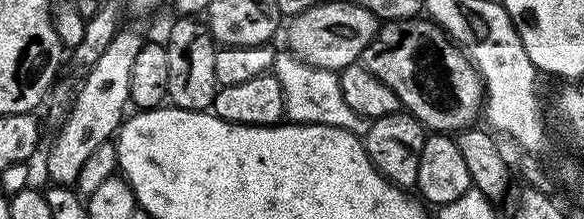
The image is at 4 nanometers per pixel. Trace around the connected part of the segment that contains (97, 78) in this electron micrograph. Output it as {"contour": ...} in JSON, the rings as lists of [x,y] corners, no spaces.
{"contour":[[[119,30],[100,59],[85,72],[86,80],[83,81],[82,88],[74,99],[70,117],[59,131],[58,137],[50,147],[50,156],[46,159],[46,171],[55,184],[77,184],[78,175],[84,169],[85,162],[93,155],[99,154],[98,146],[109,135],[111,138],[117,132],[127,114],[126,107],[131,106],[132,61],[136,61],[136,53],[140,53],[143,42],[143,36],[138,36],[136,32]]]}

